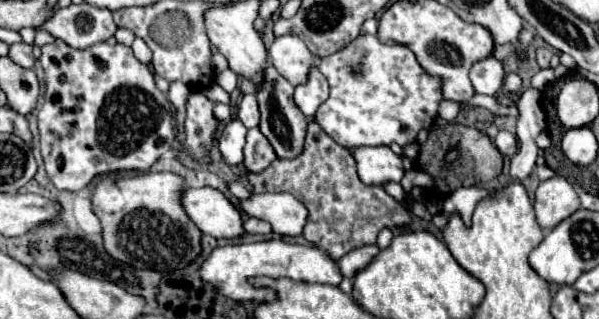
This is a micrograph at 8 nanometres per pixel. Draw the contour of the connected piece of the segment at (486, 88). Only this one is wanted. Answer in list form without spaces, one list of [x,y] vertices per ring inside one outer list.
[[[493,55],[483,61],[477,61],[469,71],[473,89],[481,95],[495,95],[503,85],[503,77],[505,71],[501,75],[501,61],[497,61]]]

